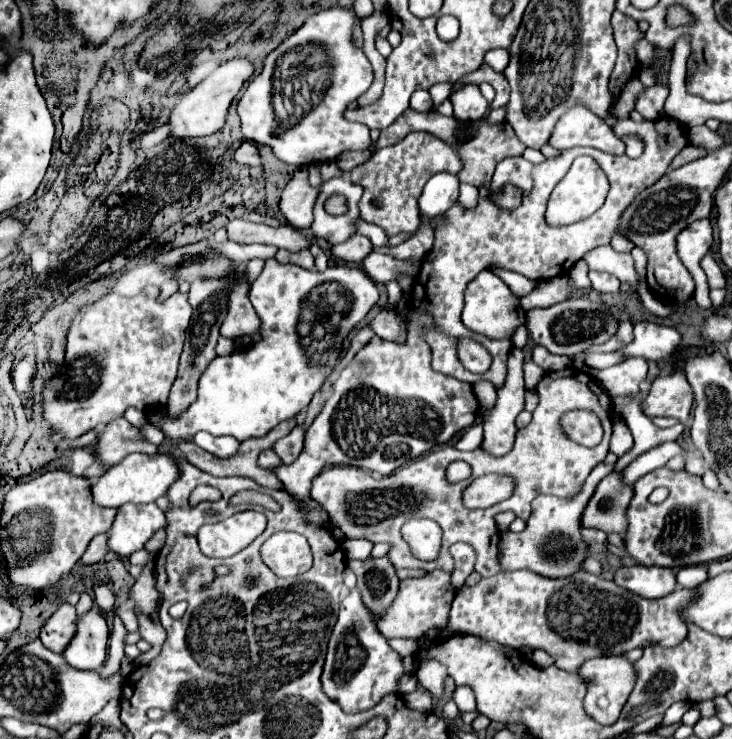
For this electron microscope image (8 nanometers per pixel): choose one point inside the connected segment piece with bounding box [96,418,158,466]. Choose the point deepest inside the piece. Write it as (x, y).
(117, 440)

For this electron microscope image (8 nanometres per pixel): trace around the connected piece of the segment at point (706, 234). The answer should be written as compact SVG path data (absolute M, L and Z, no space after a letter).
M708 218L696 220L692 222L688 228L684 228L678 234L678 254L680 260L684 262L684 266L688 268L688 272L694 276L696 280L696 290L694 290L694 300L700 308L710 310L712 308L712 300L710 300L710 288L706 282L706 274L700 268L700 260L708 254L714 238L712 238L712 224Z

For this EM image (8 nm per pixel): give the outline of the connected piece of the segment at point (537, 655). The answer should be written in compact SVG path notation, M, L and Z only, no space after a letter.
M538 648L532 652L531 662L540 668L547 668L554 664L554 659L548 652L544 652L544 650Z

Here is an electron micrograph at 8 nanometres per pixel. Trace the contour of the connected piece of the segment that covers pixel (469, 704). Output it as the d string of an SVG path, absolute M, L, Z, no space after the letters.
M458 686L454 690L454 702L456 702L456 706L458 706L460 712L472 712L472 710L476 710L474 692L468 686Z

